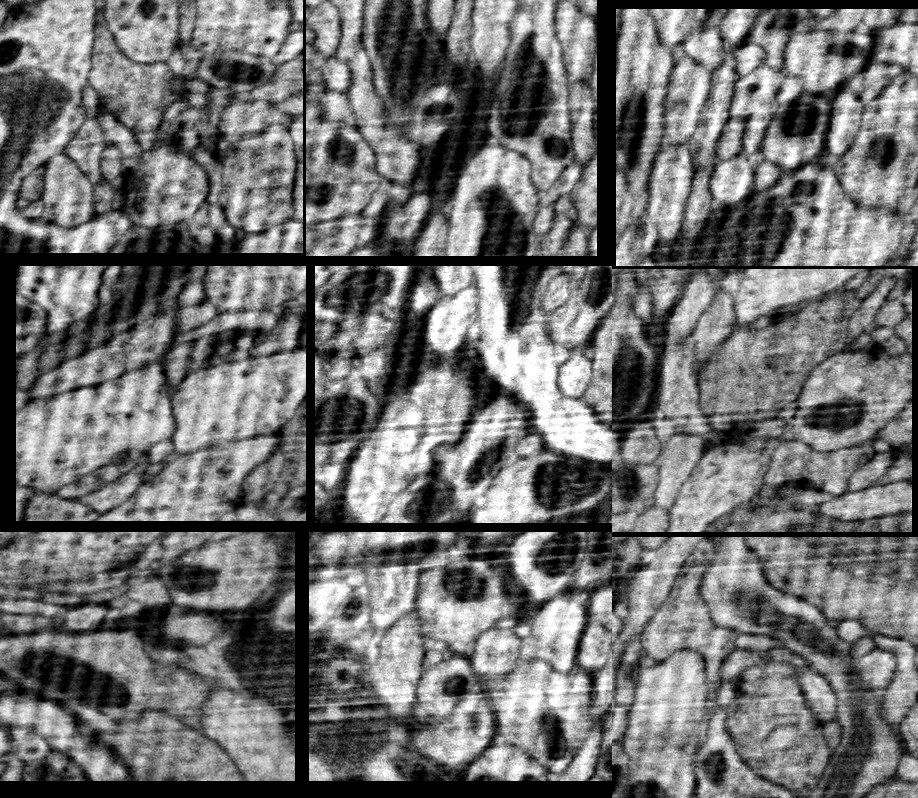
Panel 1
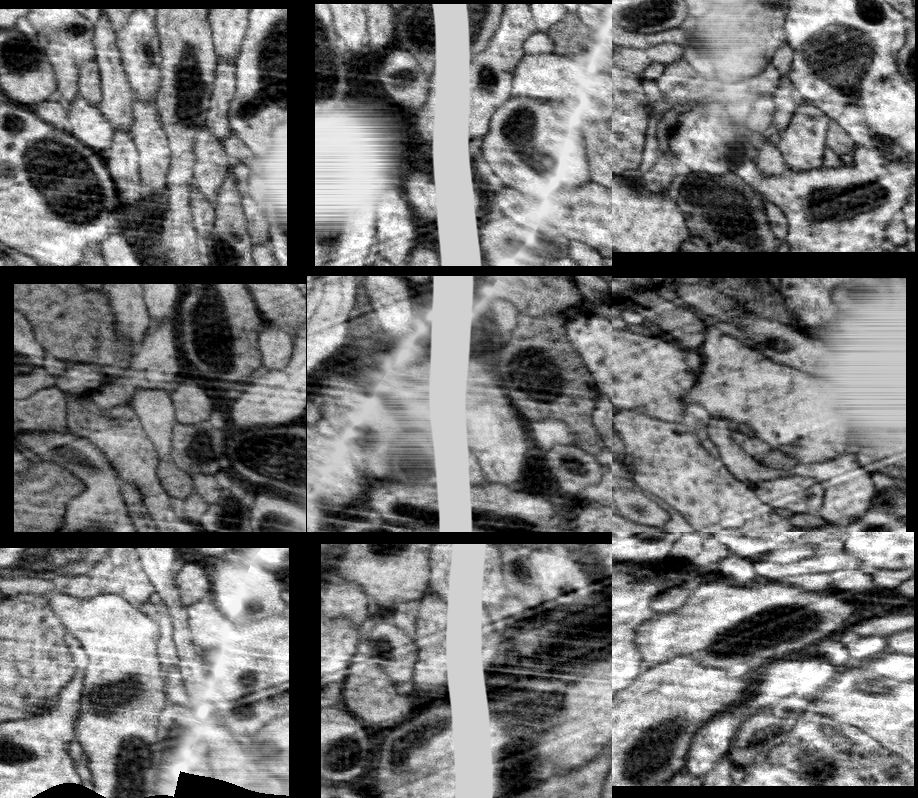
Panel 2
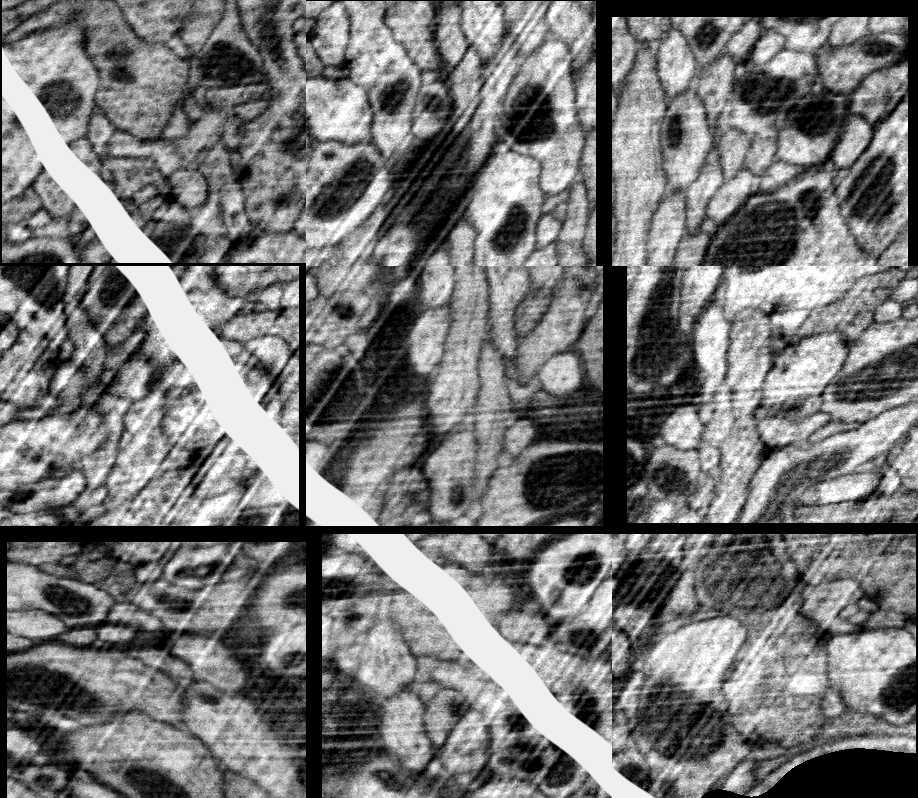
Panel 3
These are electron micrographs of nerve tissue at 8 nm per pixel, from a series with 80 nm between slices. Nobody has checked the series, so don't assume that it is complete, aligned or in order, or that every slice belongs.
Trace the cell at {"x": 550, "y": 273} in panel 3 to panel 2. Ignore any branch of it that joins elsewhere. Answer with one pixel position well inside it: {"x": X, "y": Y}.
{"x": 259, "y": 226}

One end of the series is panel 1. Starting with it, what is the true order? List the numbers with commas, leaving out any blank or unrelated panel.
1, 2, 3

